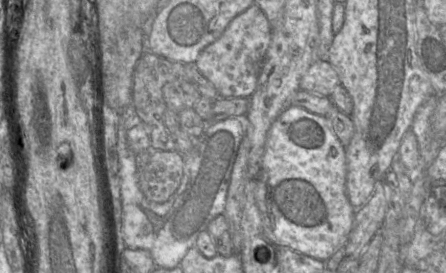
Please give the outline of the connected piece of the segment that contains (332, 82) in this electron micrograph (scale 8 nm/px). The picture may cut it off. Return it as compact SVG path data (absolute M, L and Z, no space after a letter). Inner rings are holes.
M316 59L302 77L300 81L300 90L319 96L330 97L338 85L341 85L341 83L334 67L327 61L327 59Z

